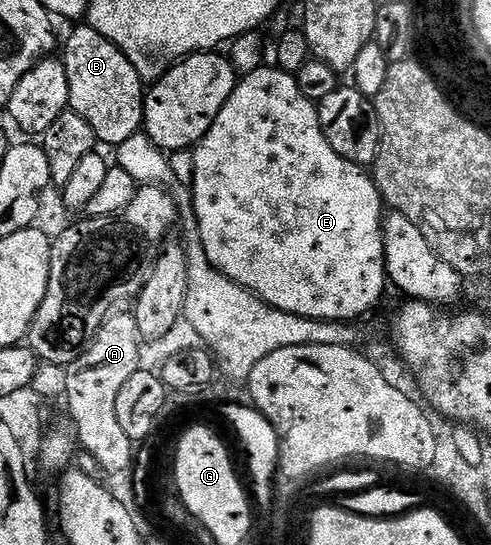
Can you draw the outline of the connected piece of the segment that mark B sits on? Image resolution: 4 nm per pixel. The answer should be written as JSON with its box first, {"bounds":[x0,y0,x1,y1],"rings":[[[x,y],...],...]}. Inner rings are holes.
{"bounds":[64,23,144,147],"rings":[[[78,23],[71,29],[74,30],[66,41],[64,54],[70,109],[89,123],[101,144],[103,141],[111,147],[120,146],[143,128],[144,78],[138,74],[130,58],[89,23]]]}

